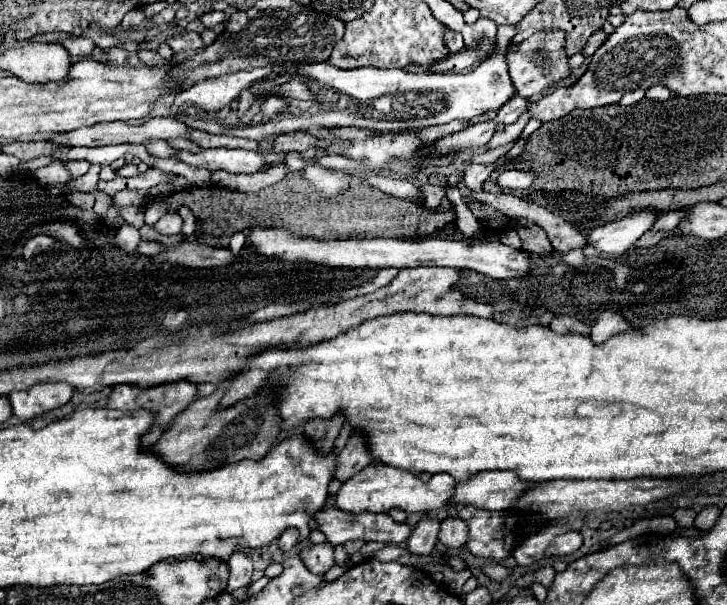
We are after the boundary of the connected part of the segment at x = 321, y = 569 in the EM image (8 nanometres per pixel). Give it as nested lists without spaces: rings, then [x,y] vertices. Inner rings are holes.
[[[305,544],[299,556],[311,574],[325,574],[335,564],[331,544]]]

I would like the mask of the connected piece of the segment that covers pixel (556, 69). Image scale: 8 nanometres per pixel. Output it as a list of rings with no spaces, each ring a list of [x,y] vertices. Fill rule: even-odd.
[[[543,30],[541,34],[533,34],[519,46],[507,46],[507,66],[511,80],[517,88],[517,94],[523,98],[531,98],[535,94],[547,92],[553,84],[569,78],[573,68],[569,66],[569,56],[563,52],[565,46],[565,32],[563,30]]]

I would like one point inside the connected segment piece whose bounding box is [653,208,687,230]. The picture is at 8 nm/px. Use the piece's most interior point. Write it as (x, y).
(669, 220)

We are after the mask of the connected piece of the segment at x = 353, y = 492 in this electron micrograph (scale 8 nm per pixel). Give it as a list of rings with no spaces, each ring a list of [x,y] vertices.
[[[371,462],[357,476],[343,482],[339,492],[335,494],[335,500],[337,500],[337,508],[343,512],[349,512],[349,514],[389,512],[391,508],[401,508],[407,514],[431,512],[431,510],[445,508],[451,502],[451,498],[455,494],[455,486],[457,486],[457,482],[449,474],[437,474],[429,482],[423,482],[413,472]]]

